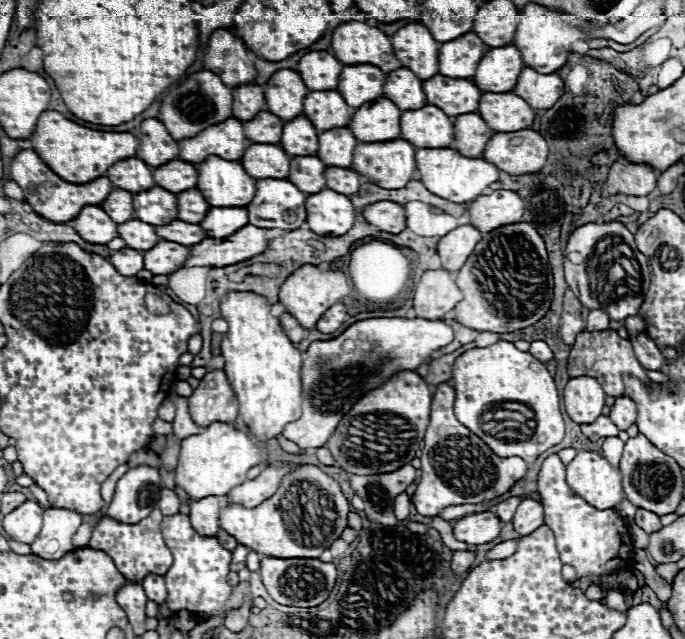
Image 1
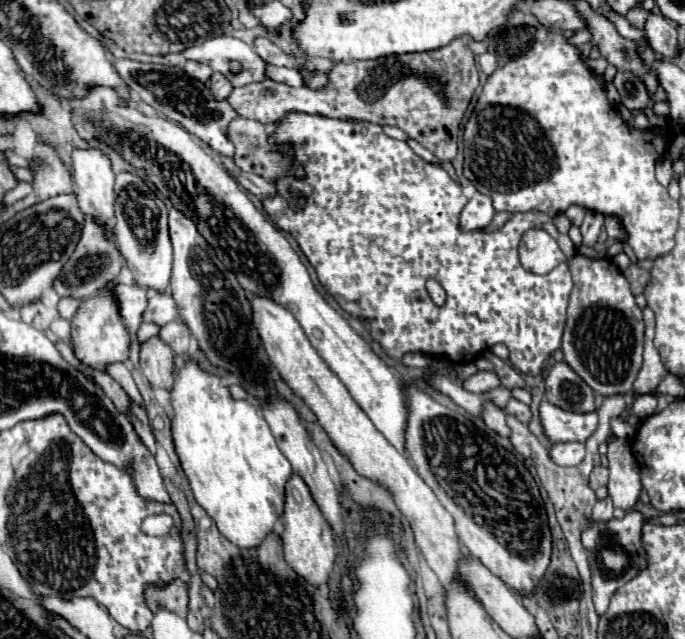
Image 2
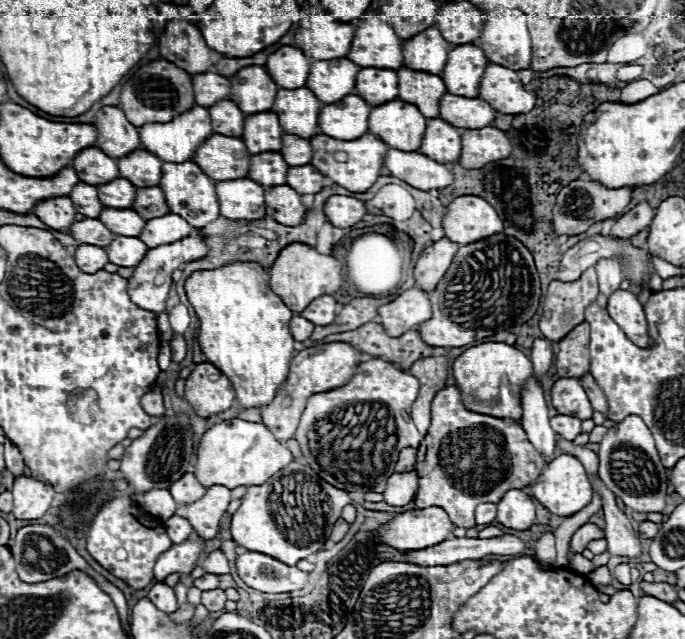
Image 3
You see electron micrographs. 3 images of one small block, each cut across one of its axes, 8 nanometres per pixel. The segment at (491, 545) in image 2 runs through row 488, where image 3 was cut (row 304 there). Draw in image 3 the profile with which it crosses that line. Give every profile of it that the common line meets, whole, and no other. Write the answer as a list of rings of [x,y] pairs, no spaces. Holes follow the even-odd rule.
[[[504,232],[460,246],[452,266],[430,292],[432,318],[418,326],[430,346],[458,348],[474,340],[494,336],[516,324],[526,324],[538,310],[540,280],[534,258],[520,240]]]

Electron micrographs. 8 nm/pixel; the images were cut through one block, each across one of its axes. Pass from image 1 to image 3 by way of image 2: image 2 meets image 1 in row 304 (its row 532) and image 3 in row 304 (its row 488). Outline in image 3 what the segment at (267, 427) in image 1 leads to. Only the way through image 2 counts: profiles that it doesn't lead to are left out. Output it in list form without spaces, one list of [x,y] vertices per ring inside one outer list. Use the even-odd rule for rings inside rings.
[[[236,262],[216,270],[192,272],[186,296],[200,320],[198,344],[208,362],[230,378],[240,406],[268,406],[288,376],[294,338],[288,330],[292,310],[270,290],[270,276],[254,262]]]

